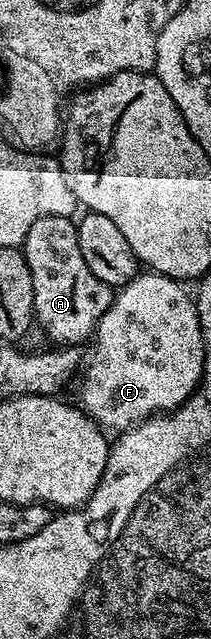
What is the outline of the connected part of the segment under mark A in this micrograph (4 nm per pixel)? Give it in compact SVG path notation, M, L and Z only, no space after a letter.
M42 216L42 220L37 220L30 232L26 232L22 247L34 284L35 325L44 329L45 336L52 341L49 343L64 348L80 344L76 342L87 343L95 335L98 320L102 320L114 297L113 287L98 280L86 265L76 228L77 223L72 218Z

